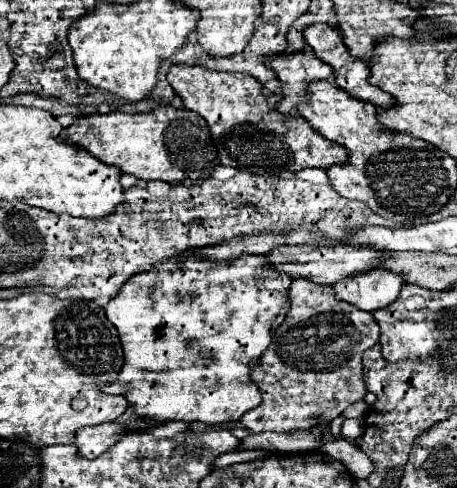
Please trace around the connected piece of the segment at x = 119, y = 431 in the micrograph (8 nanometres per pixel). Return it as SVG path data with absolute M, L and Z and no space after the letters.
M106 422L98 426L86 426L76 432L76 448L82 458L94 460L110 446L114 446L124 434L124 426L118 422Z

